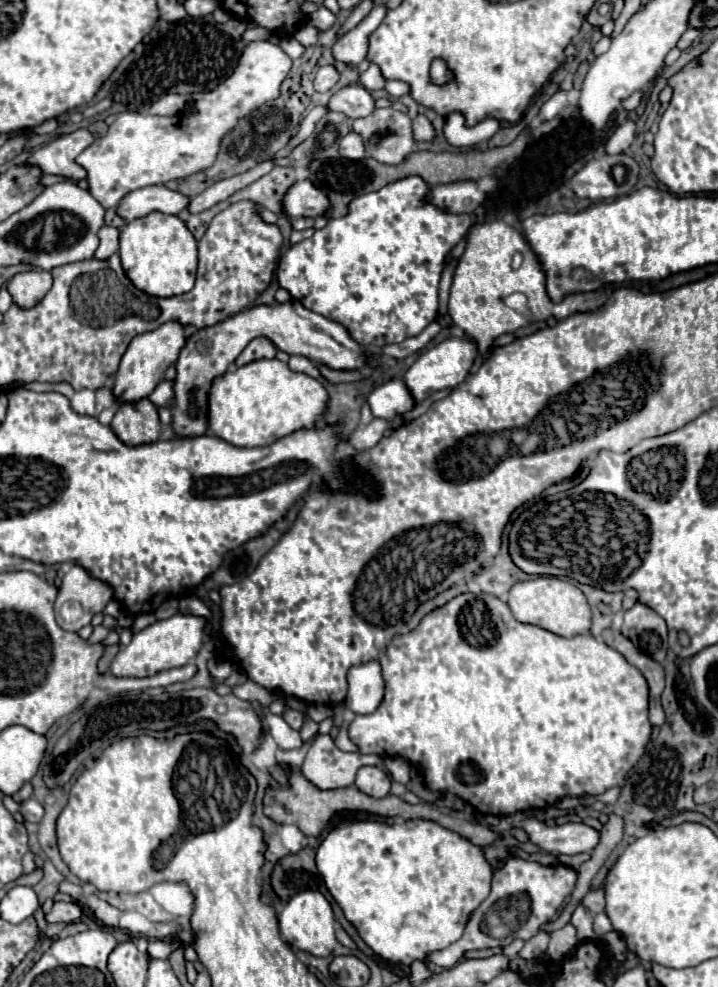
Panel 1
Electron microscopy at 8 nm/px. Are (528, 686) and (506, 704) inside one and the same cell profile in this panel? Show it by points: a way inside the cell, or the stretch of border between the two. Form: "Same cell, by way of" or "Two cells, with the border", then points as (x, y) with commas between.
Same cell, by way of (524, 686)

